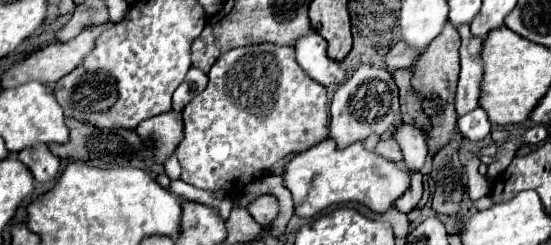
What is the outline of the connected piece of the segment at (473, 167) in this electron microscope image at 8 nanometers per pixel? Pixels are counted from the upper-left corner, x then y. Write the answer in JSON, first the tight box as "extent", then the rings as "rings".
{"extent":[465,155,487,201],"rings":[[[473,155],[473,157],[469,159],[469,163],[465,165],[465,171],[467,171],[467,175],[469,175],[467,195],[469,195],[471,201],[477,201],[477,199],[481,199],[481,197],[487,195],[487,179],[477,173],[477,167],[479,167],[479,157]]]}

